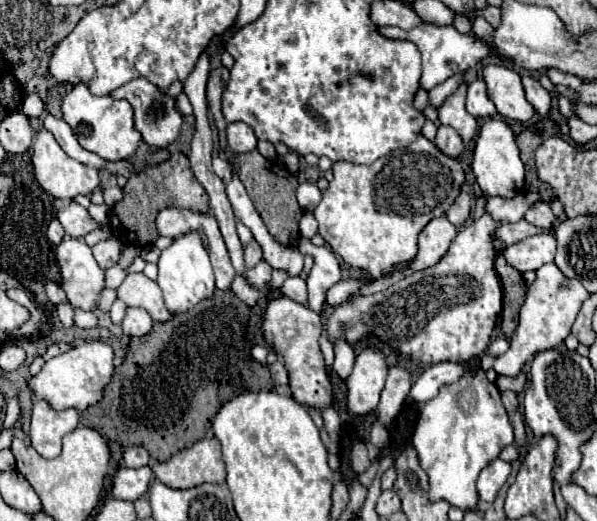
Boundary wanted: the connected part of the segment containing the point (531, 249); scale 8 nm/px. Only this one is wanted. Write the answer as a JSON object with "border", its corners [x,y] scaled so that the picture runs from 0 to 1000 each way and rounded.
{"border":[[[893,451],[843,482],[849,505],[866,520],[899,520],[906,509],[923,505],[930,493],[930,455],[926,451]]]}

